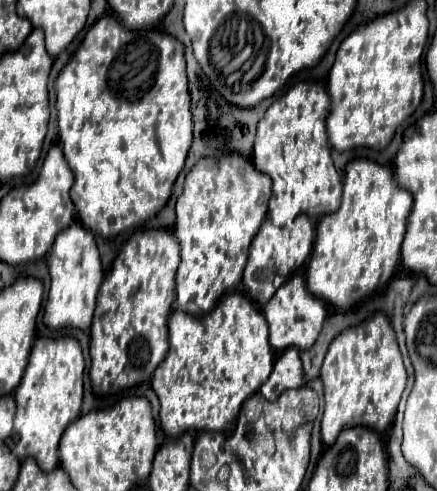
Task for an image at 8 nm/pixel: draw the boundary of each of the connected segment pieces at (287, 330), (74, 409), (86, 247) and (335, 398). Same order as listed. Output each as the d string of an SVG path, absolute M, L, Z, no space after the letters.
M299 274L288 278L284 282L284 286L280 286L280 290L276 290L276 294L268 300L268 304L264 306L262 312L270 326L270 346L274 350L284 350L290 346L294 346L298 350L312 348L322 330L324 318L326 318L324 302L320 302L318 298L312 298L312 294L308 294L305 280Z
M38 338L32 346L30 360L24 372L24 378L20 386L16 388L16 416L14 416L14 428L18 434L18 450L24 458L34 458L38 466L44 472L52 472L58 466L58 444L60 438L70 422L74 422L80 416L80 404L82 404L82 376L84 376L84 358L82 350L76 338Z
M78 222L72 224L68 230L60 232L48 254L48 268L50 268L52 284L50 284L48 302L44 308L44 324L48 328L86 330L92 324L96 294L104 276L94 234Z
M378 312L368 322L348 328L334 338L324 358L320 378L324 384L322 440L326 446L336 442L344 426L366 426L374 432L384 432L396 416L406 386L406 368L390 320Z

